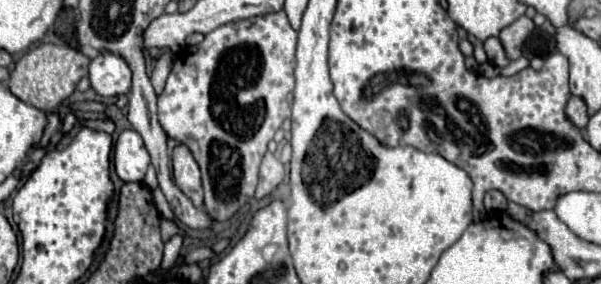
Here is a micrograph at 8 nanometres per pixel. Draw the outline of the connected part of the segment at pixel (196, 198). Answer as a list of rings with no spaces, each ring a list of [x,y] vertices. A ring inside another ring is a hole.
[[[177,145],[173,149],[173,179],[175,185],[191,199],[195,207],[203,207],[203,189],[201,189],[201,171],[187,145]]]

